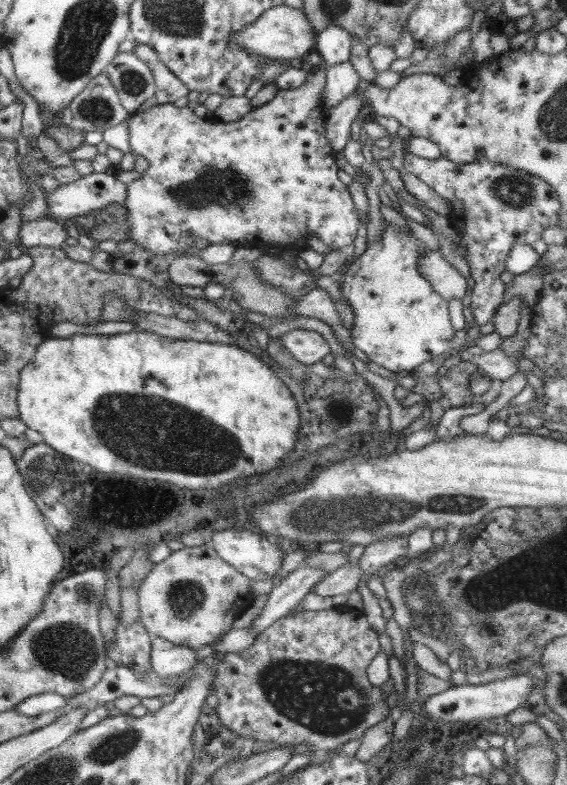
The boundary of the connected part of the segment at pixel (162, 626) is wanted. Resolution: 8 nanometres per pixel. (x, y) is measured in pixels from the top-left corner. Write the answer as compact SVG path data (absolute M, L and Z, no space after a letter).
M211 545L171 551L166 560L153 564L148 576L140 583L137 590L140 623L152 636L161 636L178 646L187 646L197 651L201 646L215 642L219 636L231 630L234 621L245 612L254 598L250 581L252 580L222 560Z

